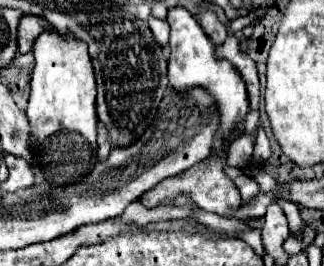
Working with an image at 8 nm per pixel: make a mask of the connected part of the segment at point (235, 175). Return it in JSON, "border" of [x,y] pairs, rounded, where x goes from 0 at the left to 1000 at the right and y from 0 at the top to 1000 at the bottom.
{"border":[[[694,617],[691,643],[719,673],[719,688],[738,703],[738,726],[744,726],[744,748],[750,748],[750,756],[775,756],[775,748],[787,748],[787,741],[799,733],[799,695],[793,695],[793,680],[762,673],[744,635],[725,635],[725,628]]]}

